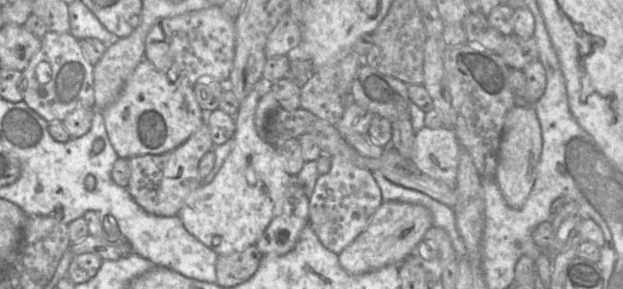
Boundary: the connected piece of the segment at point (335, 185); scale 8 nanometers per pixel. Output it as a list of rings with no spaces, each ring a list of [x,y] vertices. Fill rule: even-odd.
[[[337,156],[330,157],[330,163],[330,170],[318,176],[309,198],[309,223],[322,245],[338,255],[366,228],[383,201],[372,171]]]

